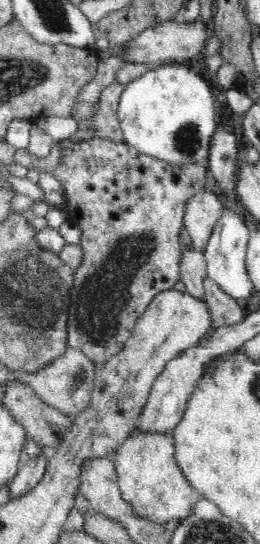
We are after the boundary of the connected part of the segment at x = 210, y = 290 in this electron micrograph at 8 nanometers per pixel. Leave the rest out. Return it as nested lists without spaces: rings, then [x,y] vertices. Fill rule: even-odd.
[[[211,278],[204,281],[204,293],[212,315],[212,326],[217,329],[237,324],[243,319],[243,303],[225,293]]]

